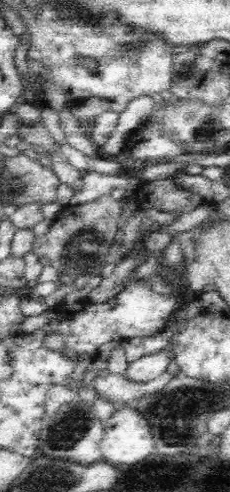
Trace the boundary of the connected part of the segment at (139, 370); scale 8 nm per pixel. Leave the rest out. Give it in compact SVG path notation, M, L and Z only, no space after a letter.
M166 350L154 352L154 354L142 354L127 363L127 368L122 378L132 383L145 383L158 376L167 368L168 352Z

